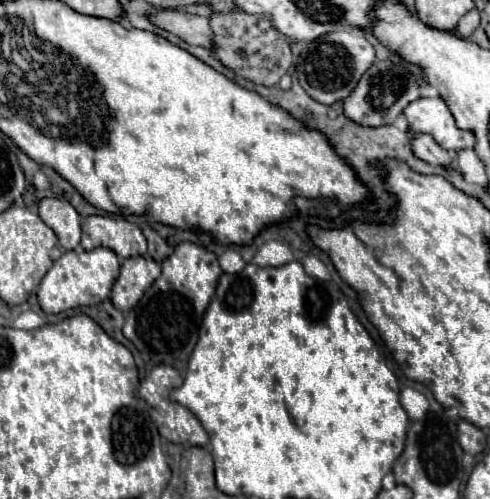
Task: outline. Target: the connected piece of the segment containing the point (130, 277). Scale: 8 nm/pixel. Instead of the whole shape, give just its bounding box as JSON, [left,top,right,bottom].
[112,256,161,310]

